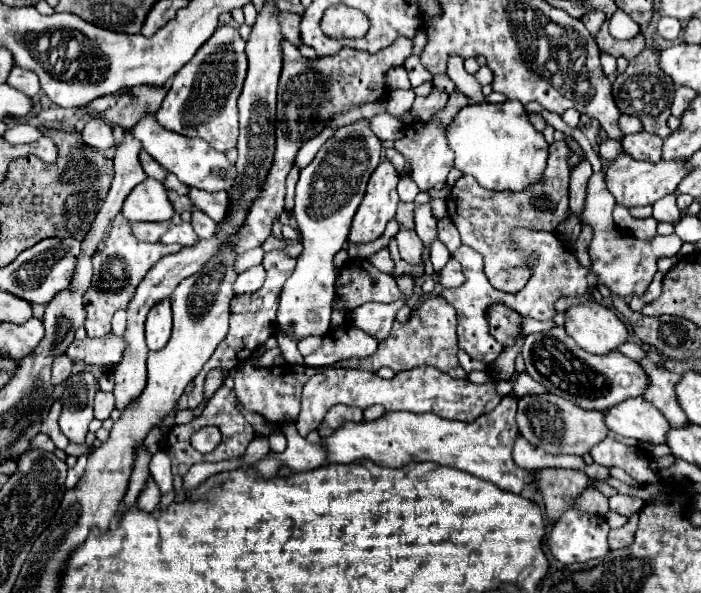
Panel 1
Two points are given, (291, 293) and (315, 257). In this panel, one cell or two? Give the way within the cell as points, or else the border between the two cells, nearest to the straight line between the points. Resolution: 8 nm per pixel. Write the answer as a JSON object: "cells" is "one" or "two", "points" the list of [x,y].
{"cells":"one","points":[[308,275]]}

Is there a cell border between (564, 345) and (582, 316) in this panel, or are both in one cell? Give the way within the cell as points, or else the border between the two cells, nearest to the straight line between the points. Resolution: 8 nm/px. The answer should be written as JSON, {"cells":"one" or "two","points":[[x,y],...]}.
{"cells":"two","points":[[564,326],[568,336],[571,336],[578,343],[578,346],[586,350],[586,352],[603,356],[610,354],[610,352],[619,351]]}

